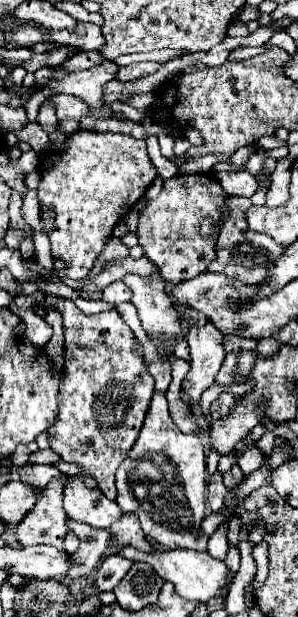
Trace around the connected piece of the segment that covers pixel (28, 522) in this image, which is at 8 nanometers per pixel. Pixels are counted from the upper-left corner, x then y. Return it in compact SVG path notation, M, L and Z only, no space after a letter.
M53 480L41 494L37 506L33 512L23 518L23 522L17 526L17 542L27 546L37 544L49 544L65 552L63 538L67 534L65 526L67 514L63 510L63 484L59 480Z

